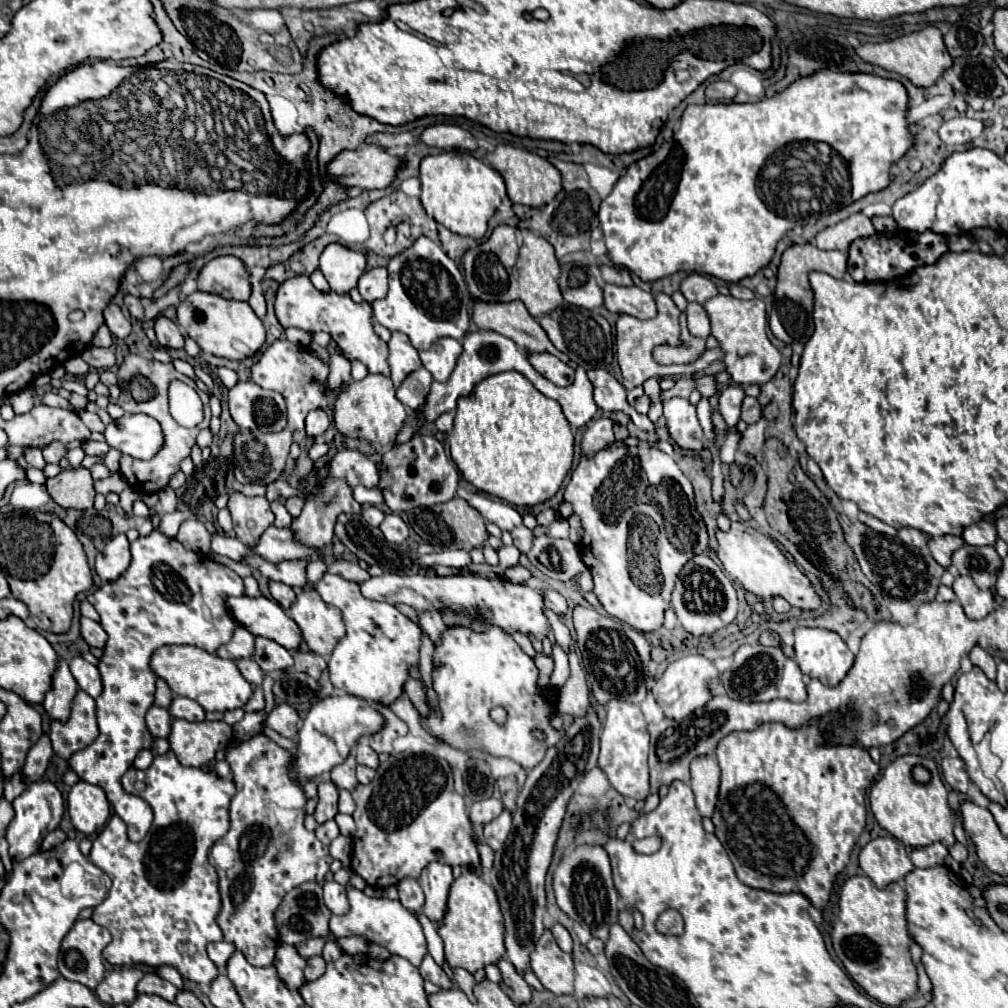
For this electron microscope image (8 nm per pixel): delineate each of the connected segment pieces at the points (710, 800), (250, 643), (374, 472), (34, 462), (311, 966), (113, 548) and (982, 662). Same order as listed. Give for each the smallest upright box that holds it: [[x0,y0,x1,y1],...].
[[690,756,720,818],[216,626,254,660],[330,450,378,488],[24,448,46,470],[304,956,326,982],[96,534,132,582],[970,648,996,680]]

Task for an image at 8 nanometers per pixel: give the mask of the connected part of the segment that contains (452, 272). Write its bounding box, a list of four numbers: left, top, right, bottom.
[372,236,470,350]

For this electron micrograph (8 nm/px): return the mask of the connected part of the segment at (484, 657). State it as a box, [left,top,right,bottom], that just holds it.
[424,626,562,770]

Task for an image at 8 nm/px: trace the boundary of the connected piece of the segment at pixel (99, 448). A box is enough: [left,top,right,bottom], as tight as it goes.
[81,439,110,456]

